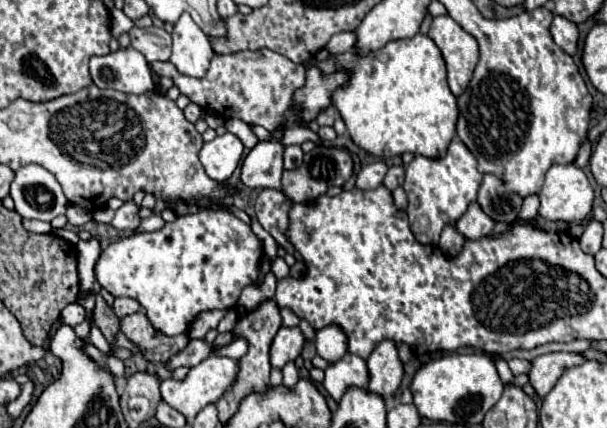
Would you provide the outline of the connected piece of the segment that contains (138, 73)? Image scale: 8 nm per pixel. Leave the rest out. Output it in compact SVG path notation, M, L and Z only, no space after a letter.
M133 47L119 49L105 57L93 57L89 67L93 83L101 89L115 89L127 95L143 95L155 89L147 59Z

